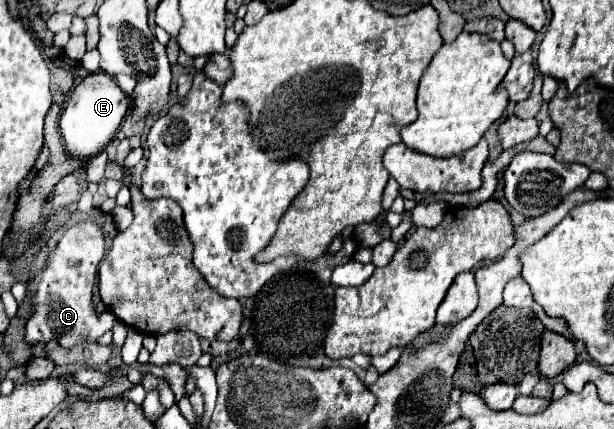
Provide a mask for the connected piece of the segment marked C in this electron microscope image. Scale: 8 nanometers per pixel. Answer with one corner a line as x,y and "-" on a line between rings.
80,222
64,232
38,284
38,292
34,298
34,314
26,324
26,340
30,344
60,340
64,348
72,348
74,344
84,340
96,342
104,332
112,330
114,314
104,312
98,316
92,306
92,288
96,284
98,264
104,254
104,232
96,222

